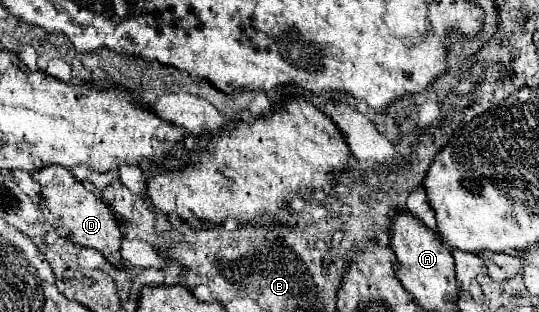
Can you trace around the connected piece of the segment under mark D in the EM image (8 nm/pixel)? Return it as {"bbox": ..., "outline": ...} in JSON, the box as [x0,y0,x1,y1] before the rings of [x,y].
{"bbox":[32,166,122,268],"outline":[[[44,166],[44,170],[36,170],[36,174],[32,176],[42,186],[40,196],[44,200],[44,208],[50,214],[54,214],[54,218],[58,218],[62,226],[70,230],[70,242],[98,250],[112,266],[120,268],[122,266],[122,256],[120,256],[122,232],[118,228],[118,222],[112,210],[106,204],[102,204],[102,200],[96,194],[88,192],[84,184],[80,184],[64,166]]]}

